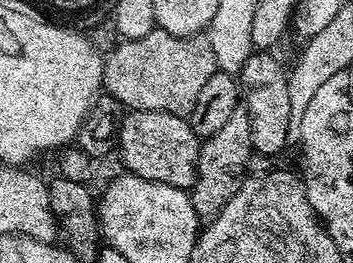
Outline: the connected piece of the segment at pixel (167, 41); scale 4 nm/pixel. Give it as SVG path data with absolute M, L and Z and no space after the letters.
M154 29L149 36L120 41L103 64L103 90L119 101L128 111L148 110L169 112L178 118L187 118L197 104L197 96L209 76L217 73L213 48L203 34L189 38L170 35Z

